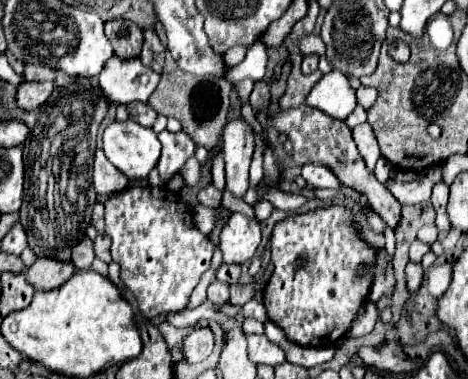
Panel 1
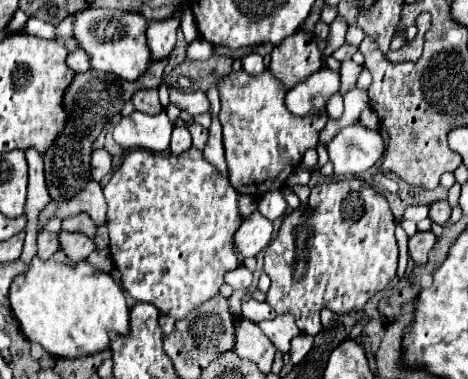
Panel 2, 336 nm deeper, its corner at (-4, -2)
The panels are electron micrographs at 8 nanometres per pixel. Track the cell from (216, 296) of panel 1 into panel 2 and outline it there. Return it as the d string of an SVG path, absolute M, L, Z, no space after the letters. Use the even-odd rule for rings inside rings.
M238 266L236 270L226 274L226 282L234 288L234 290L244 290L250 288L252 284L252 272L246 266Z

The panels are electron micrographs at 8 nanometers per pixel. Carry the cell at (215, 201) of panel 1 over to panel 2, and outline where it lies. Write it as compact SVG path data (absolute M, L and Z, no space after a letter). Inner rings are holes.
M214 116L212 118L212 124L208 128L208 140L206 140L206 146L202 150L204 158L208 162L212 162L218 172L226 172L228 174L228 166L226 166L226 160L224 160L224 144L222 144L222 126L220 126L220 120Z

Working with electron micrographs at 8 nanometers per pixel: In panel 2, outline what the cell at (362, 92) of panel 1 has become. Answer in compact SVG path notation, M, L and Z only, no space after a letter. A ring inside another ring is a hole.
M344 60L340 64L340 92L346 94L348 90L352 90L356 86L356 80L360 76L360 66L354 62L354 60Z

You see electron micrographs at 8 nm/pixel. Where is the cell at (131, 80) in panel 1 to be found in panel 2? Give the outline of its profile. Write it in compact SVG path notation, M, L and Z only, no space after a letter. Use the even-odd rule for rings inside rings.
M170 16L168 20L150 22L150 26L148 26L148 44L150 44L152 60L160 60L160 58L168 56L174 50L178 26L180 26L180 20L176 16Z

